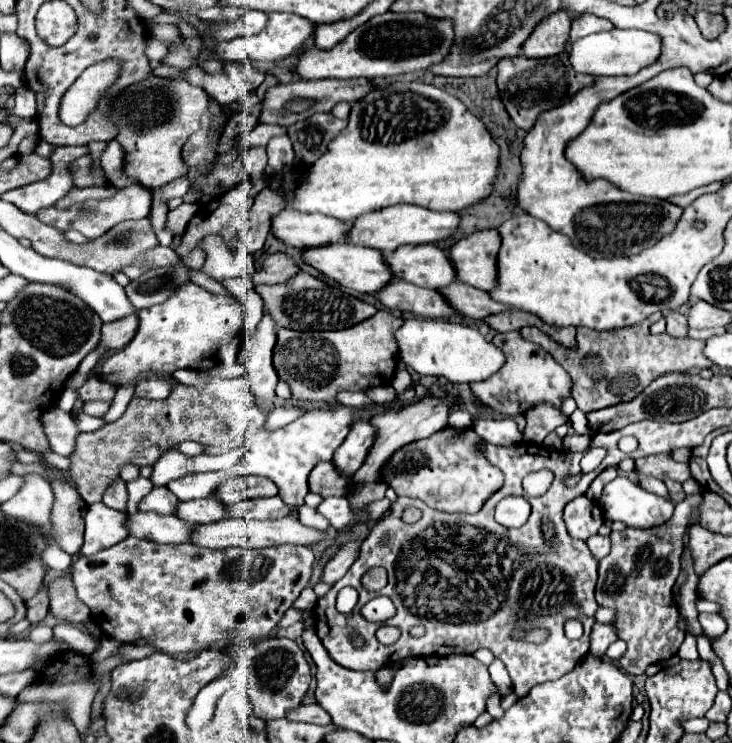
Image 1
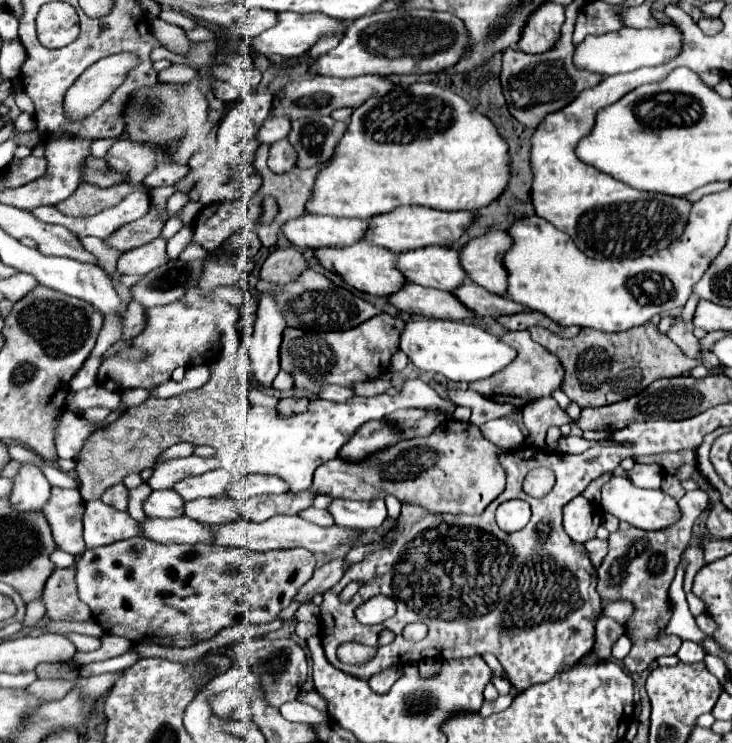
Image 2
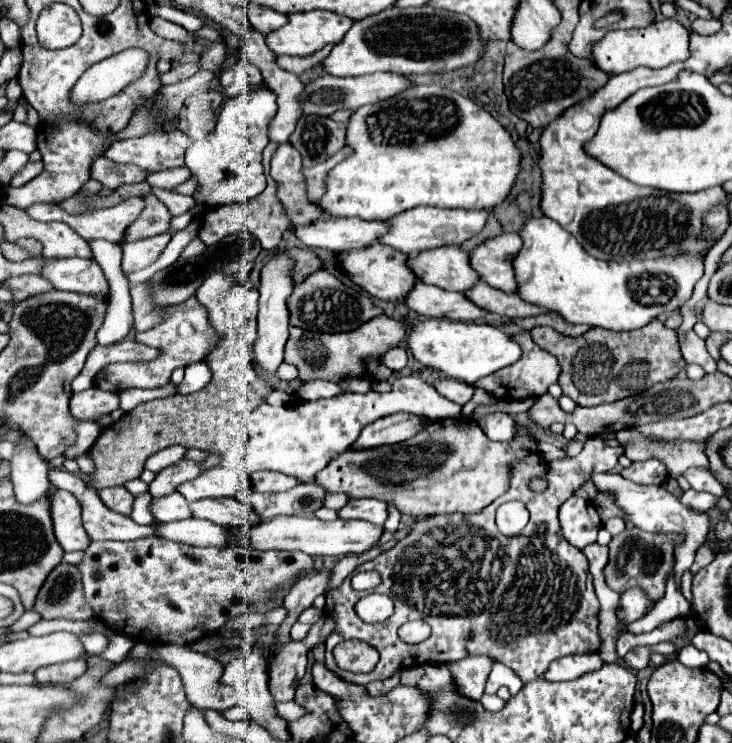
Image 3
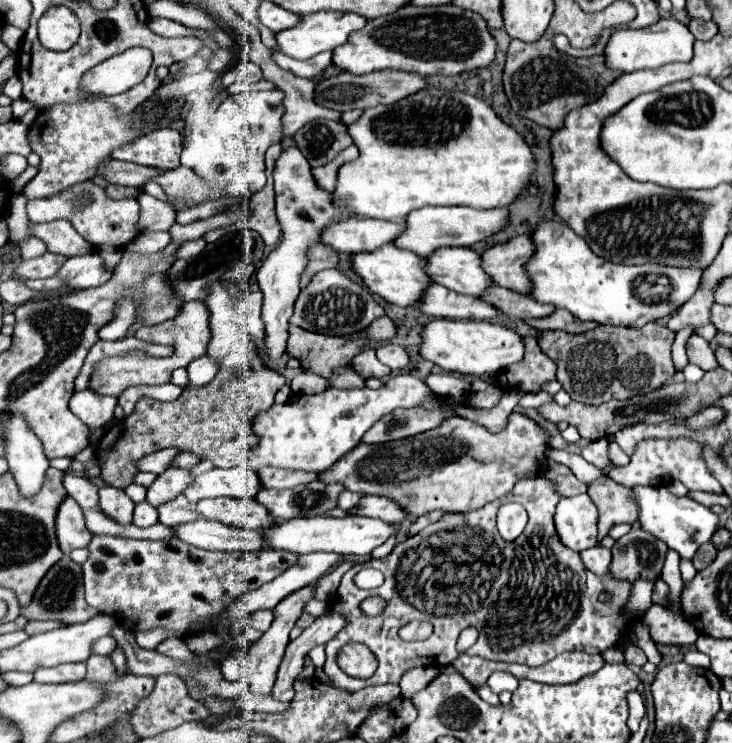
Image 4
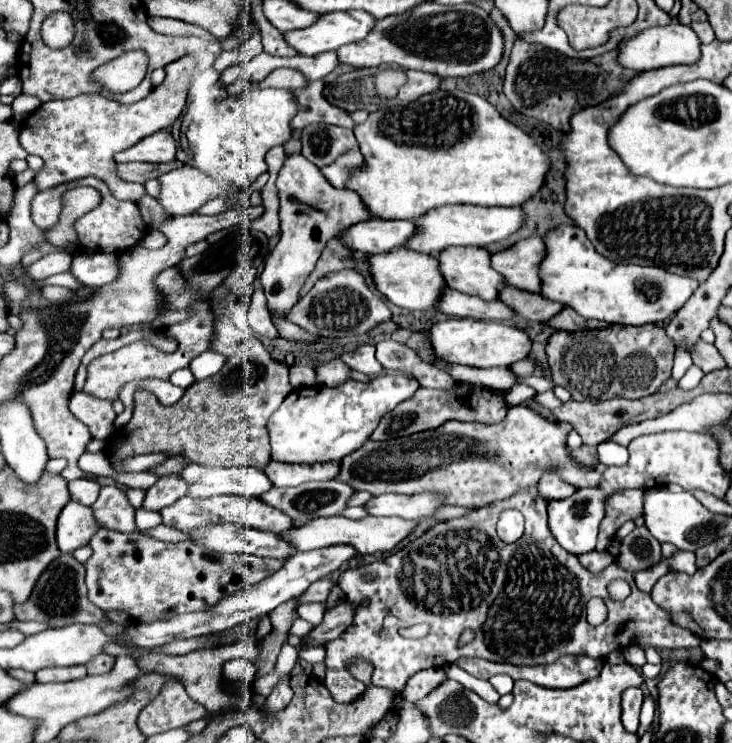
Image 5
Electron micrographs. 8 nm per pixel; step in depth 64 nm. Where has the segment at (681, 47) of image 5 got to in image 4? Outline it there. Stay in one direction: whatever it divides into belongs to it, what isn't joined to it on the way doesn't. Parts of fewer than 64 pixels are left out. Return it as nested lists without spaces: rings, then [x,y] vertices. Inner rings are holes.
[[[662,18],[660,22],[640,28],[640,30],[630,30],[630,28],[620,28],[612,34],[608,48],[606,48],[606,64],[610,68],[616,68],[620,72],[634,72],[634,70],[644,70],[644,68],[660,68],[670,62],[690,62],[694,56],[694,36],[688,30],[688,26],[680,24],[674,18]]]

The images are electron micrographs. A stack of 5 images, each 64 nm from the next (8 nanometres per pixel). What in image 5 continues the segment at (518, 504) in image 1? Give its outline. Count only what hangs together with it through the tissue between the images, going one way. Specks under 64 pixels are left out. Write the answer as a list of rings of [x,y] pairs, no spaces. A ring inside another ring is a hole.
[[[504,510],[500,514],[500,520],[498,520],[498,536],[512,544],[516,542],[524,532],[524,516],[516,510]]]

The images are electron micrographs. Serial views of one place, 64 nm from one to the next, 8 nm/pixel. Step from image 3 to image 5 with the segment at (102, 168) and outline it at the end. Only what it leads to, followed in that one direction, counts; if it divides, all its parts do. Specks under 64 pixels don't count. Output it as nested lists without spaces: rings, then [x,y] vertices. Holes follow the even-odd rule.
[[[174,160],[168,164],[148,164],[148,162],[130,162],[130,164],[118,164],[118,174],[122,180],[144,184],[152,178],[160,178],[164,172],[170,172],[174,168],[180,168],[182,162]]]

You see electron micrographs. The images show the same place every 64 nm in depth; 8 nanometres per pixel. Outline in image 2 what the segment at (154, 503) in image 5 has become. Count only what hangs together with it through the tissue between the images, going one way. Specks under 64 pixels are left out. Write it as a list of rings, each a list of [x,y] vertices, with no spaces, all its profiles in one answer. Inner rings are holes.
[[[188,456],[188,458],[168,460],[154,468],[154,474],[148,480],[148,486],[152,490],[170,490],[176,482],[180,482],[188,476],[200,476],[214,468],[220,468],[220,460],[216,460],[216,458]],[[192,468],[198,468],[198,470],[192,470]]]

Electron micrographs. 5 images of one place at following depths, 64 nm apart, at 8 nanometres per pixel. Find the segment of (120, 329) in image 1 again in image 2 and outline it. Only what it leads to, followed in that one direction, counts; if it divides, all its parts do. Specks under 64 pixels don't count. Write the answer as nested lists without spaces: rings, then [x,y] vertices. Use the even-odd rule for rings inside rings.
[[[136,300],[130,302],[128,310],[124,312],[122,318],[122,326],[124,326],[124,342],[130,342],[136,334],[140,334],[146,328],[146,308],[142,304],[138,304]]]

